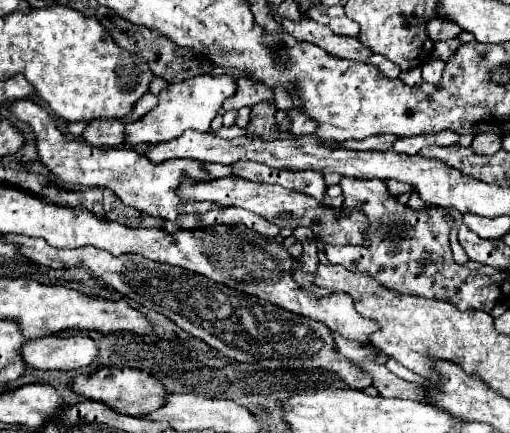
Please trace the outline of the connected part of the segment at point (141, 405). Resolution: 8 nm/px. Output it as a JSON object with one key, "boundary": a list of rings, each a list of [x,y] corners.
{"boundary":[[[105,367],[99,369],[91,375],[77,375],[73,379],[73,391],[93,399],[93,401],[101,401],[113,409],[117,409],[123,415],[133,415],[133,417],[145,417],[153,411],[157,411],[161,405],[165,405],[169,391],[165,389],[165,385],[161,385],[161,381],[157,381],[157,377],[133,369],[133,367]]]}

